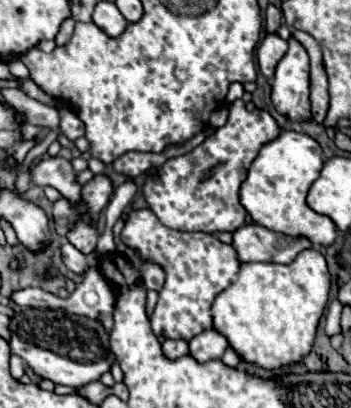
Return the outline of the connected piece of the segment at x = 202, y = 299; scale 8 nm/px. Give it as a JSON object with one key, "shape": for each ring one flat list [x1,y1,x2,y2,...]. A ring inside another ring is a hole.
{"shape":[[145,208,145,210,133,210,125,222,125,228,121,232,121,240,129,246,141,252,143,260,157,262,165,270,165,286,159,292,159,300,155,304,155,310,151,314,151,328,159,338,183,338,191,340,193,336,201,334,203,330,213,328,213,314,211,314,211,304,215,296,225,290,239,272,239,260,235,258,235,250,231,244,221,242,213,234,207,232,181,232,181,230,171,230,155,218,155,214]]}

